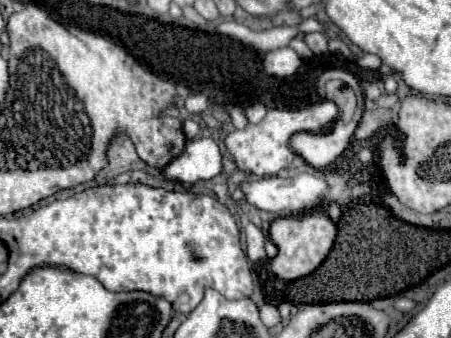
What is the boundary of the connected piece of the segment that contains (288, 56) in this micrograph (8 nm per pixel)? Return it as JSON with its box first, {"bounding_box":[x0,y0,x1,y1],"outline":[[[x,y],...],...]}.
{"bounding_box":[262,46,302,78],"outline":[[[288,46],[266,52],[266,56],[262,60],[262,68],[266,70],[266,74],[278,76],[278,78],[288,78],[288,76],[296,74],[300,64],[302,64],[302,60]]]}

